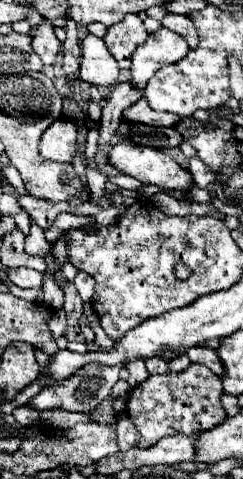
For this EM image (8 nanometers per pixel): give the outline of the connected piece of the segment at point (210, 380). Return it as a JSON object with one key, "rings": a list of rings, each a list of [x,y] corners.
{"rings":[[[182,370],[182,372],[166,372],[146,378],[128,392],[128,402],[126,402],[126,414],[142,436],[138,448],[142,450],[150,448],[162,436],[192,434],[222,424],[226,418],[226,410],[220,402],[220,394],[222,394],[222,380],[216,374],[196,380],[196,374]]]}

